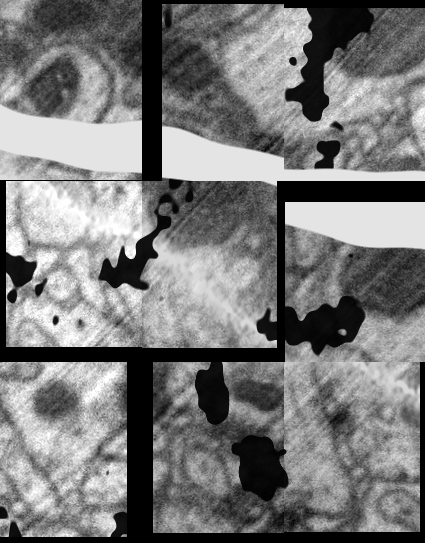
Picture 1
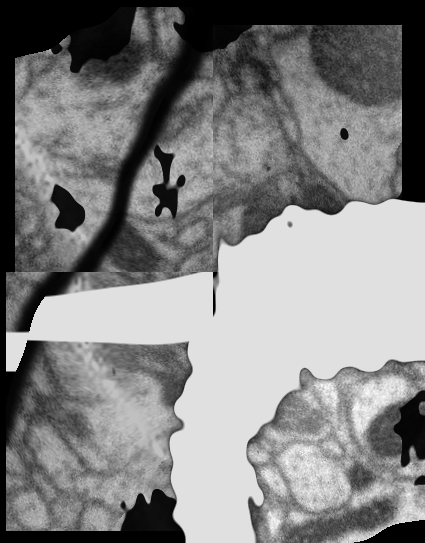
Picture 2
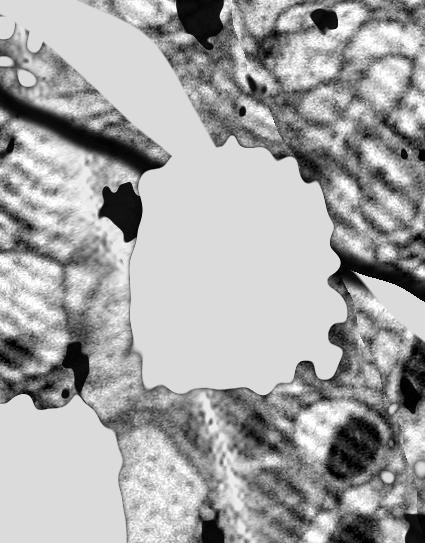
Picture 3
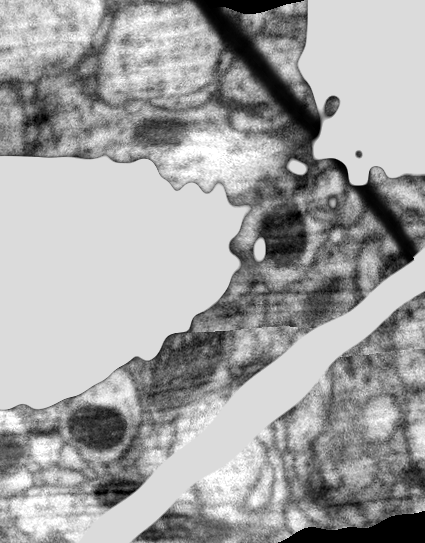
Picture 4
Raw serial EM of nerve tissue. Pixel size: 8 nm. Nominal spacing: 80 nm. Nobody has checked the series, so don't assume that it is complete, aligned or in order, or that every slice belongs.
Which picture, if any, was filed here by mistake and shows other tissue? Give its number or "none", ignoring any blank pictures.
none

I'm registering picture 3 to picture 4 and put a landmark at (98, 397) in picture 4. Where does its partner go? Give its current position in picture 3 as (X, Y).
(319, 442)

